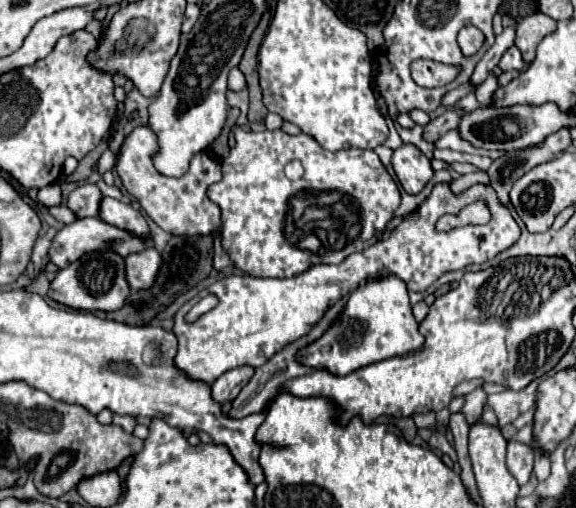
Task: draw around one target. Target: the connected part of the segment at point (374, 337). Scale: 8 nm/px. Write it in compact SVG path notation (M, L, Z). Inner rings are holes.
M393 273L359 283L349 295L343 313L313 343L299 351L297 361L313 369L325 369L333 375L349 375L365 365L417 351L423 345L417 321L411 313L407 285Z

